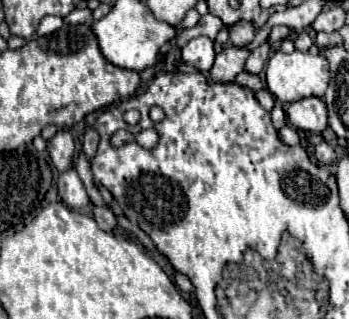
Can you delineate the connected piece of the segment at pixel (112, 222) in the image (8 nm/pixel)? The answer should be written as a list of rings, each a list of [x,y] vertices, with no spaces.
[[[93,208],[93,216],[95,216],[95,222],[101,230],[105,232],[111,232],[115,226],[117,226],[117,218],[115,214],[111,212],[111,208]]]

